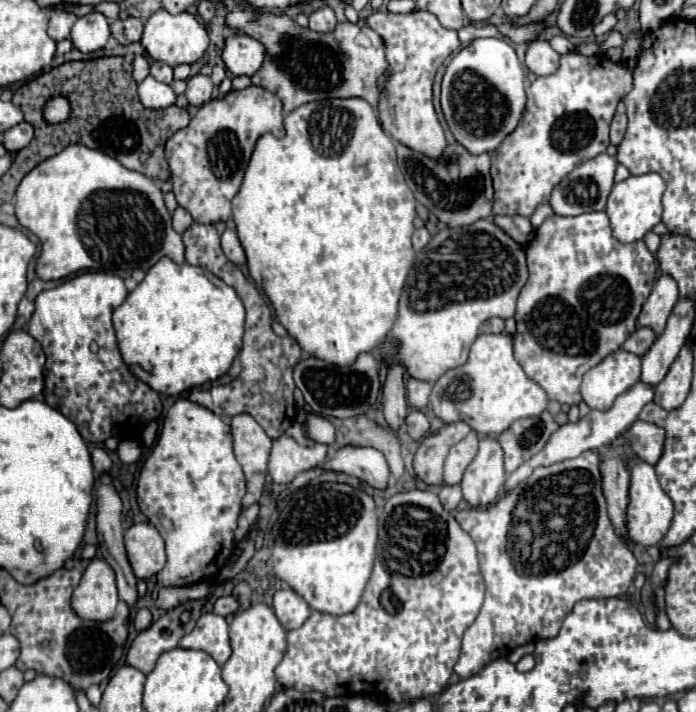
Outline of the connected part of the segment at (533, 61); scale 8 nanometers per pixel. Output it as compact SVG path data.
M533 40L527 44L525 64L535 76L549 76L557 70L559 54L549 46L547 40Z

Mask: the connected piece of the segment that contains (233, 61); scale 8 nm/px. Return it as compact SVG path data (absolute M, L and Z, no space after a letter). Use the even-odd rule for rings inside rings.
M235 34L225 40L221 58L231 74L253 76L253 72L261 68L263 54L265 54L263 44L257 44L257 40L253 40L247 34Z

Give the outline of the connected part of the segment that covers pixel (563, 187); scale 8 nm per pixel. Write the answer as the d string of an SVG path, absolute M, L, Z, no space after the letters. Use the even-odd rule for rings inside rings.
M599 154L583 164L579 164L571 174L567 174L551 192L551 208L559 216L577 216L581 212L593 212L593 210L605 210L607 196L613 188L613 176L615 176L617 160L609 154Z

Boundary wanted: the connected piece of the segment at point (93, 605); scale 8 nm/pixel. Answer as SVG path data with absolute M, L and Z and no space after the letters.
M93 558L85 568L79 586L73 590L73 612L81 620L107 622L113 618L117 602L119 598L113 568L105 560Z

